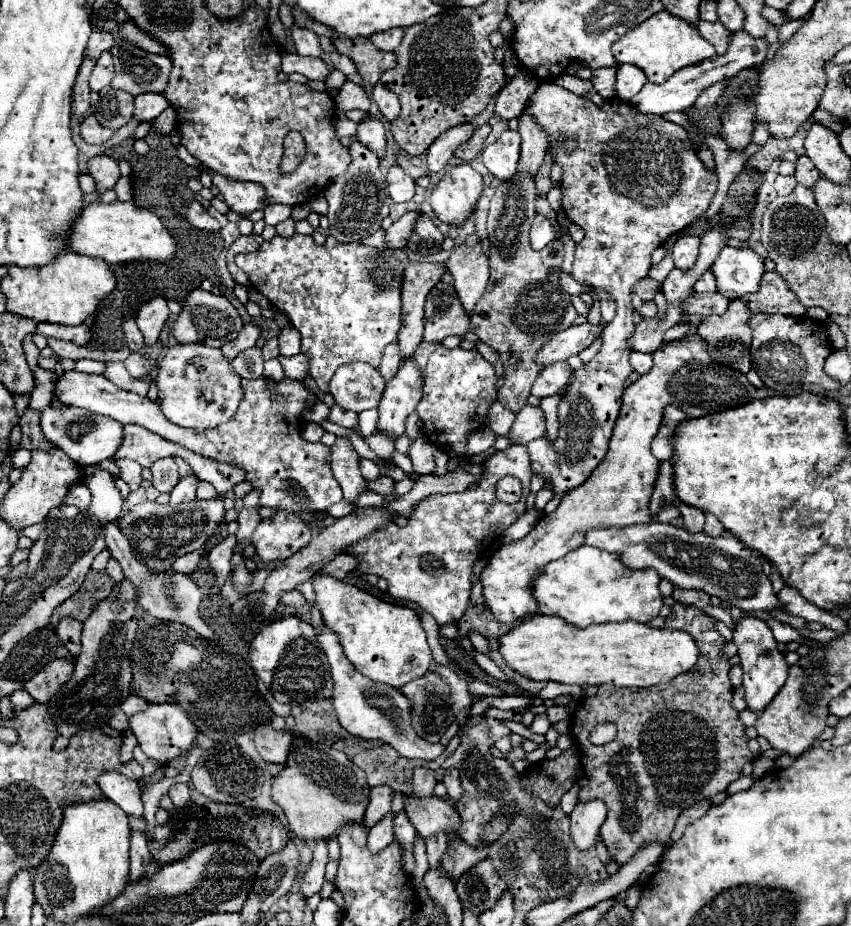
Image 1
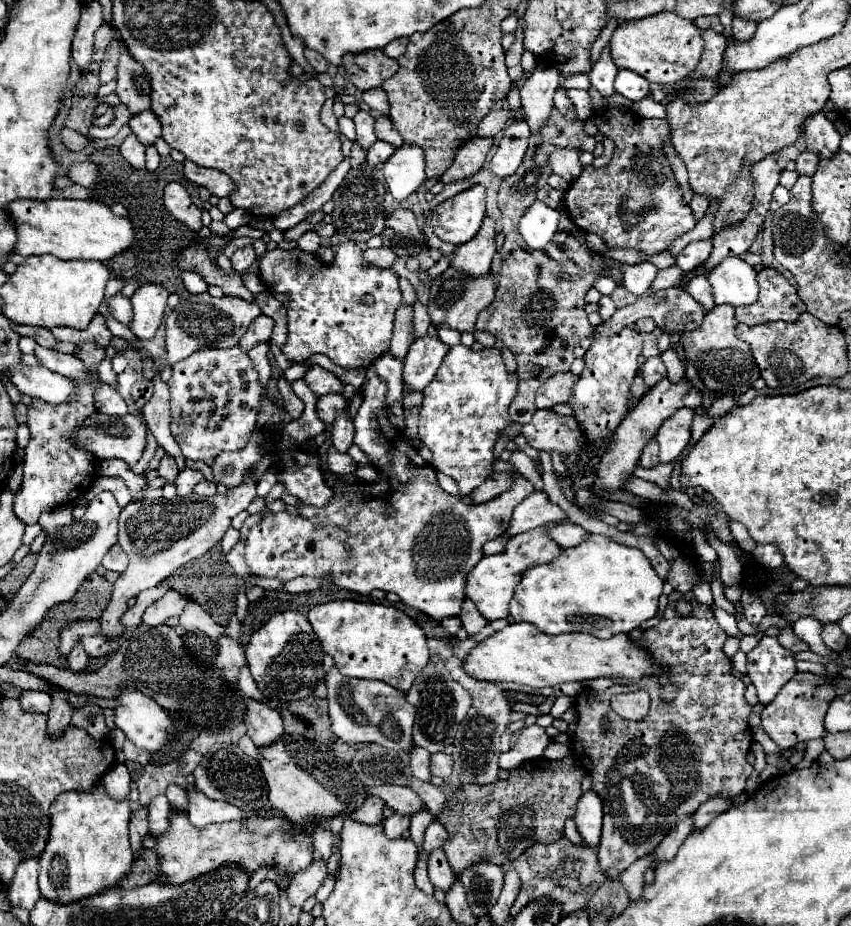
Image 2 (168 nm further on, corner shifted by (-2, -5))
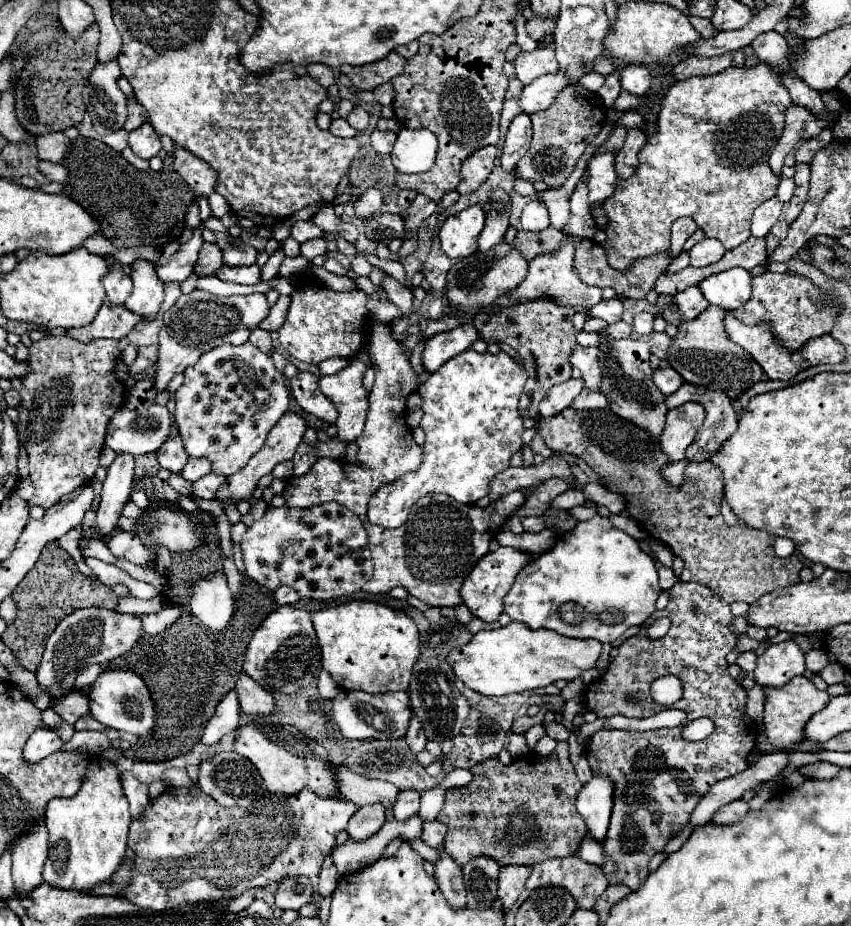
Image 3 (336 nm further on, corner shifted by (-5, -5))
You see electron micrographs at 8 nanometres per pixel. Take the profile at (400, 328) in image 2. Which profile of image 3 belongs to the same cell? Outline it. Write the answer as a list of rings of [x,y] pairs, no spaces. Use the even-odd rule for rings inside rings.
[[[387,275],[387,277],[383,277],[381,287],[383,287],[383,291],[387,293],[389,301],[395,303],[395,305],[403,311],[403,315],[409,315],[409,313],[411,313],[413,293],[411,293],[411,289],[409,289],[405,283],[401,283],[401,281],[397,281],[395,277]]]

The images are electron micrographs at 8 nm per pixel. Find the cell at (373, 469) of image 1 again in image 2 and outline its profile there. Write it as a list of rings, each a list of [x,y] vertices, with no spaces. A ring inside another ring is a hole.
[[[330,447],[328,451],[328,467],[330,471],[340,473],[340,475],[356,475],[356,469],[358,469],[358,465],[354,463],[350,455],[340,455],[336,453],[334,447]]]

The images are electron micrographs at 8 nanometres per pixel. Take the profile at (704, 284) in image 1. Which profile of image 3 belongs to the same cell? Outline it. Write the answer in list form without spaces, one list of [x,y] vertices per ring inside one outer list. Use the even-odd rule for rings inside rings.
[[[697,285],[673,295],[673,303],[677,305],[677,311],[681,313],[683,321],[695,319],[701,311],[709,307],[709,303],[705,303],[705,297],[701,297],[701,291],[697,289]]]

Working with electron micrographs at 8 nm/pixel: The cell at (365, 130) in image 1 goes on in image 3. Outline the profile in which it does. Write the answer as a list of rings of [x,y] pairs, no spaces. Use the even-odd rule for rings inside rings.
[[[355,105],[355,107],[351,109],[351,113],[347,115],[347,123],[349,123],[353,129],[363,131],[363,129],[367,129],[367,125],[369,125],[369,115],[367,115],[367,111],[365,111],[363,107]]]

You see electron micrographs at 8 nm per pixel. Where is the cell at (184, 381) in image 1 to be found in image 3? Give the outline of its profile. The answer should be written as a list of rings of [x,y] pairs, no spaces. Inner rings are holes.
[[[249,341],[243,345],[221,345],[205,351],[199,361],[185,369],[185,383],[175,391],[177,407],[175,421],[179,435],[183,437],[185,449],[191,457],[207,457],[211,461],[213,473],[231,475],[247,465],[247,461],[261,449],[267,433],[279,421],[279,417],[289,409],[285,375],[273,365],[271,357],[259,351]]]

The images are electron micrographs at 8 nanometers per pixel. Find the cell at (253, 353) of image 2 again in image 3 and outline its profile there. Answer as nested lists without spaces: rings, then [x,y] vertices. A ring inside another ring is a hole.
[[[255,329],[253,333],[251,333],[251,337],[249,337],[249,341],[253,343],[253,345],[257,345],[263,353],[271,353],[271,347],[273,347],[273,339],[271,339],[271,335],[269,335],[269,331],[265,331],[265,329]]]

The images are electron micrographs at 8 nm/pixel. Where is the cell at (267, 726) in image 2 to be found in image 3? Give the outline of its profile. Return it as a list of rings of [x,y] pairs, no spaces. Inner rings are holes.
[[[239,673],[235,683],[235,693],[239,697],[239,705],[247,715],[271,715],[275,711],[275,701],[269,691],[265,691],[259,683],[255,683],[247,673]]]

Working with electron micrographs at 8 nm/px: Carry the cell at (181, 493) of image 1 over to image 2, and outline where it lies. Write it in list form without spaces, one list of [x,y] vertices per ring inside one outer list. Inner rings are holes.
[[[184,469],[184,471],[180,471],[180,475],[176,477],[176,493],[178,493],[178,497],[190,495],[192,489],[194,489],[194,485],[196,485],[198,481],[202,481],[202,479],[204,479],[204,477],[202,477],[200,471],[194,471],[194,469]]]

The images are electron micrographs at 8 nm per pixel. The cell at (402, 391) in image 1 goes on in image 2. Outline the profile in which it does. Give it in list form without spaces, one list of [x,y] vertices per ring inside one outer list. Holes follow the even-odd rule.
[[[420,337],[408,349],[404,359],[402,385],[408,391],[424,391],[434,379],[444,355],[448,353],[448,345],[434,337]]]

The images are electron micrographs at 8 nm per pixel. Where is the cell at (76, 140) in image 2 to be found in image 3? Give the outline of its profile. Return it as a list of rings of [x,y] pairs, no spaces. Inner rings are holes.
[[[59,131],[59,133],[47,133],[37,137],[37,155],[43,161],[59,163],[61,157],[65,155],[65,149],[69,145],[69,139]]]

